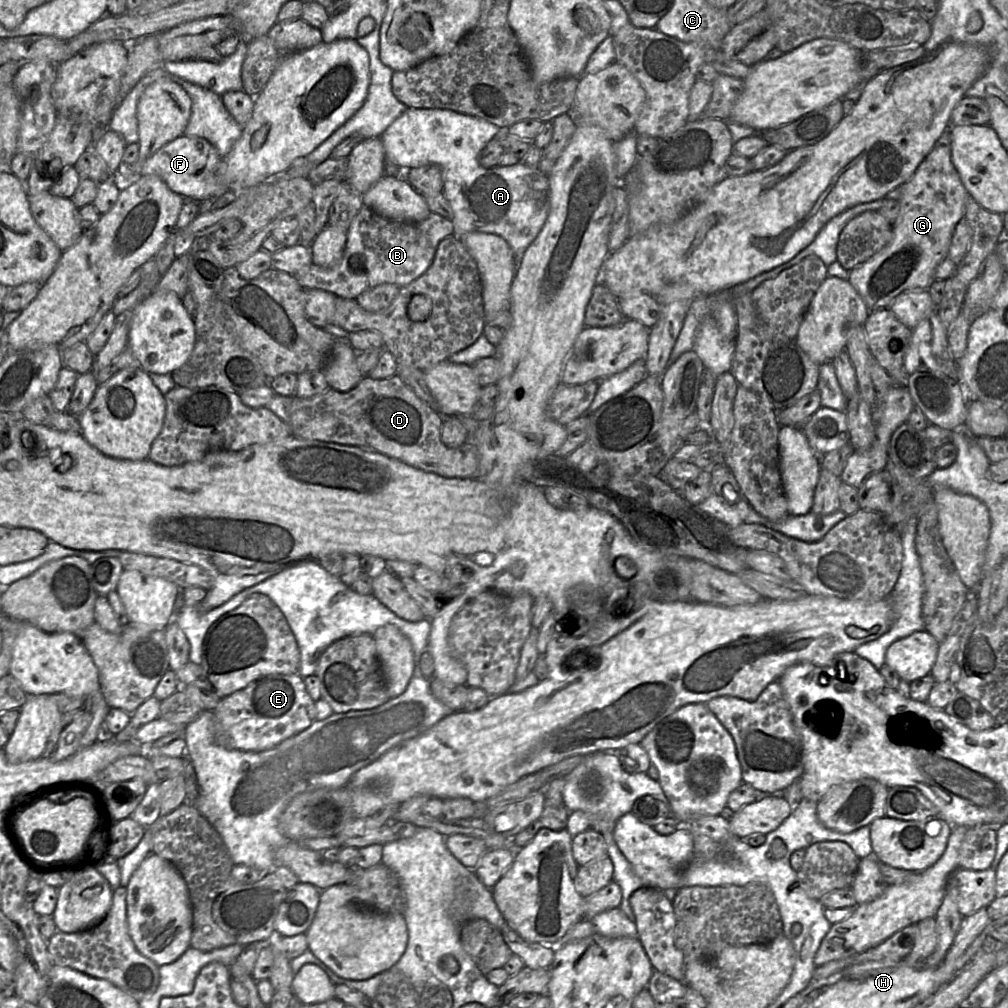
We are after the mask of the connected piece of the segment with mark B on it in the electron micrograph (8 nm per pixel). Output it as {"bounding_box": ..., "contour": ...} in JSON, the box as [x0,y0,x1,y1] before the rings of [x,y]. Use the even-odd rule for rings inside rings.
{"bounding_box":[293,206,454,299],"contour":[[[363,206],[348,230],[342,259],[333,267],[310,264],[293,275],[307,289],[321,289],[337,297],[356,299],[364,291],[383,283],[406,286],[431,266],[439,243],[454,236],[450,219],[436,213],[420,222],[401,222],[385,218]]]}

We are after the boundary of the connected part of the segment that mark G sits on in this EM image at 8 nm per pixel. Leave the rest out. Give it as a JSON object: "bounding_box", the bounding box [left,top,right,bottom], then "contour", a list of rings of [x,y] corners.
{"bounding_box":[849,127,969,311],"contour":[[[950,127],[936,141],[913,176],[901,188],[900,211],[891,241],[870,259],[850,270],[849,282],[869,311],[889,308],[893,299],[910,289],[928,289],[937,266],[947,258],[958,222],[964,218],[969,193],[951,159]]]}

